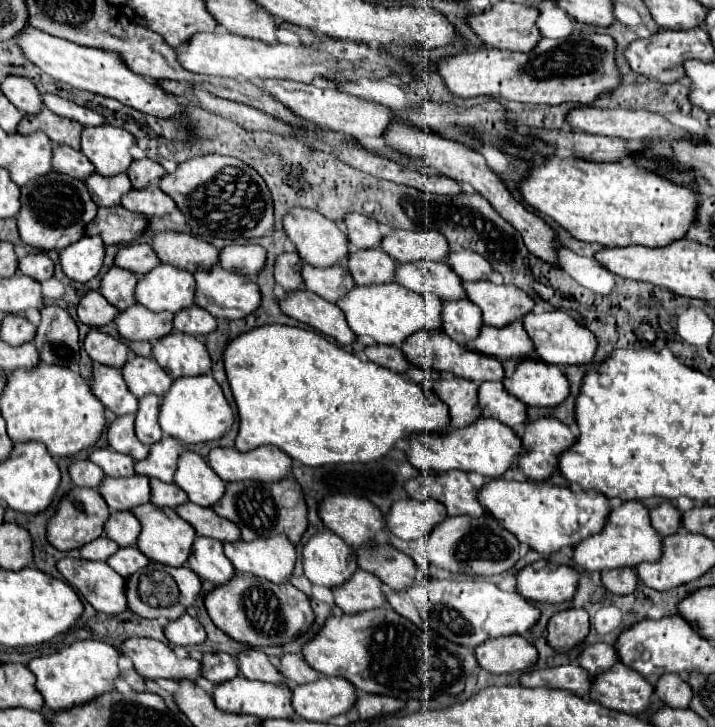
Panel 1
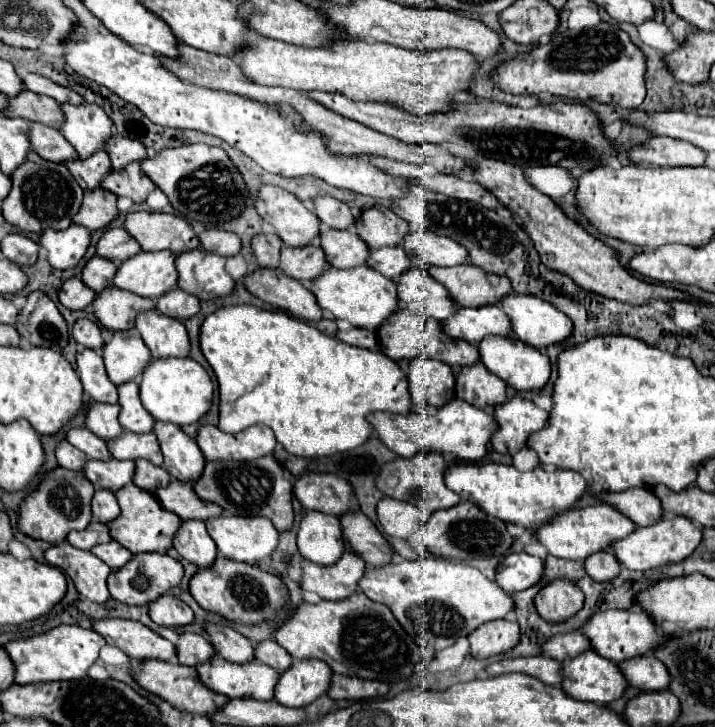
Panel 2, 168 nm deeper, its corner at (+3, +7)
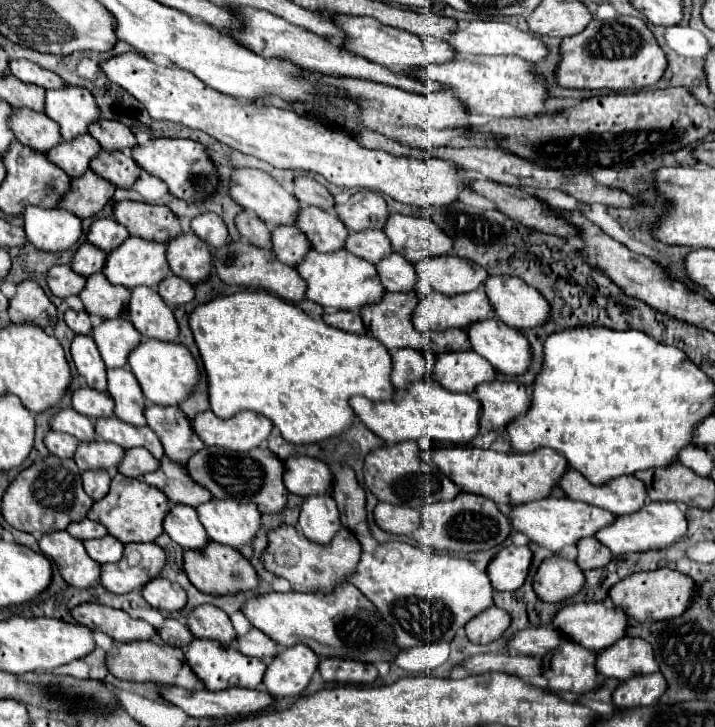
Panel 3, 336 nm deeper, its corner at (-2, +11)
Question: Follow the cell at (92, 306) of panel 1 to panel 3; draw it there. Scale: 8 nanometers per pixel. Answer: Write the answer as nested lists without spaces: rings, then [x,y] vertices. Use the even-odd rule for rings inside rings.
[[[52,266],[48,272],[48,286],[52,294],[58,298],[78,296],[84,284],[86,284],[86,278],[76,274],[70,266]]]

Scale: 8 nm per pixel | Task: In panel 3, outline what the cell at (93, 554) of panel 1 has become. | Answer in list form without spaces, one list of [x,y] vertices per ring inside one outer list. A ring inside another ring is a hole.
[[[84,518],[82,522],[70,524],[66,530],[68,530],[74,538],[78,538],[78,540],[82,540],[82,542],[84,542],[84,540],[90,540],[90,538],[100,538],[100,536],[106,536],[106,534],[108,534],[102,524],[98,524],[98,522],[94,522],[94,520],[88,520],[88,518]]]

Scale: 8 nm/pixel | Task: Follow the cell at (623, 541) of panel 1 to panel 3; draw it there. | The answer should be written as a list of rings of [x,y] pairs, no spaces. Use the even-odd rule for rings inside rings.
[[[548,498],[540,500],[540,504],[522,504],[520,508],[514,506],[514,512],[510,516],[512,528],[524,532],[532,542],[544,546],[546,550],[558,554],[564,546],[574,546],[578,540],[596,536],[600,528],[610,526],[616,520],[616,516],[604,508],[586,504],[586,502],[574,502],[570,498]]]

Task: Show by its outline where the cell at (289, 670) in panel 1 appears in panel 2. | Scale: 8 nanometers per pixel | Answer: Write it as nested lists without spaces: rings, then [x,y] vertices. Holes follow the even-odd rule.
[[[263,640],[263,642],[255,644],[255,660],[261,662],[261,664],[271,666],[277,672],[283,672],[285,668],[291,666],[293,658],[275,640]]]

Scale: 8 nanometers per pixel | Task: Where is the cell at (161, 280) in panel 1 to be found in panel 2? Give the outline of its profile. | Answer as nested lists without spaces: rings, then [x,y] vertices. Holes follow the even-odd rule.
[[[139,252],[123,260],[115,272],[113,284],[137,296],[163,296],[177,286],[173,252]]]

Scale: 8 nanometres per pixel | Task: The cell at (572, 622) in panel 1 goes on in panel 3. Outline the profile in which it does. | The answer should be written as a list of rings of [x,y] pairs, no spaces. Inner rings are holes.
[[[562,556],[544,560],[534,576],[534,592],[542,602],[564,602],[578,594],[586,584],[584,572],[576,562]]]

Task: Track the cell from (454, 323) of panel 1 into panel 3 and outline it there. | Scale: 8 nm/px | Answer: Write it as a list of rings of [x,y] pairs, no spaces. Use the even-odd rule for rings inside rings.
[[[400,254],[388,256],[382,264],[376,264],[378,276],[388,292],[416,292],[418,272],[416,266]]]

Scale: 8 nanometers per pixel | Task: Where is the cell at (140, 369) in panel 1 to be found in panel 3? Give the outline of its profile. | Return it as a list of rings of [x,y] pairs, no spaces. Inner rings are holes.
[[[124,314],[116,320],[104,320],[100,326],[92,330],[92,338],[100,350],[100,356],[108,368],[124,368],[128,366],[128,356],[136,344],[140,344],[142,336],[132,328],[130,320]]]

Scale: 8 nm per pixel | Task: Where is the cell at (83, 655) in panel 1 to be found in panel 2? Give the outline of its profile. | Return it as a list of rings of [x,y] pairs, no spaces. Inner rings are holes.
[[[61,624],[43,634],[11,640],[3,648],[7,650],[7,654],[15,666],[15,684],[31,684],[31,682],[85,678],[89,666],[99,658],[99,650],[103,646],[105,646],[105,640],[101,634],[79,628],[79,626]]]

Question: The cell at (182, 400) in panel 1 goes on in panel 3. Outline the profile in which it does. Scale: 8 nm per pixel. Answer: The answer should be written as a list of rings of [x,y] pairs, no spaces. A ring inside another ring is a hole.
[[[142,340],[130,354],[130,368],[138,378],[144,398],[158,406],[180,406],[200,382],[200,370],[194,356],[182,344],[164,344],[160,340]]]

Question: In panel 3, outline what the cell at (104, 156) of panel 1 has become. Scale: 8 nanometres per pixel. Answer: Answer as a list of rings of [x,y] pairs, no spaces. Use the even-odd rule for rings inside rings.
[[[68,86],[64,90],[48,90],[46,92],[46,116],[50,116],[54,122],[60,124],[64,140],[74,140],[74,138],[86,134],[90,124],[100,120],[100,108],[90,90],[80,88],[80,86]]]

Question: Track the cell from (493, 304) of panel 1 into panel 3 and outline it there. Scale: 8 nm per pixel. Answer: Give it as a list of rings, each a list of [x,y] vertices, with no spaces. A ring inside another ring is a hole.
[[[456,254],[440,256],[440,260],[422,260],[416,264],[418,270],[418,294],[426,296],[432,290],[446,296],[472,292],[488,280],[488,272],[470,260]]]

